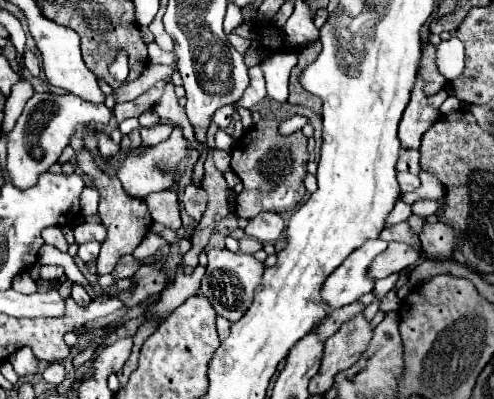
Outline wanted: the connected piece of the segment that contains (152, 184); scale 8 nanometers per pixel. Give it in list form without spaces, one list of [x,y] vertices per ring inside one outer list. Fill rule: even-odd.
[[[175,126],[171,136],[165,142],[151,146],[151,148],[143,148],[143,152],[139,152],[139,154],[127,154],[127,158],[117,166],[117,178],[129,196],[145,198],[151,192],[163,192],[177,184],[175,170],[181,160],[183,160],[181,158],[181,128]]]

